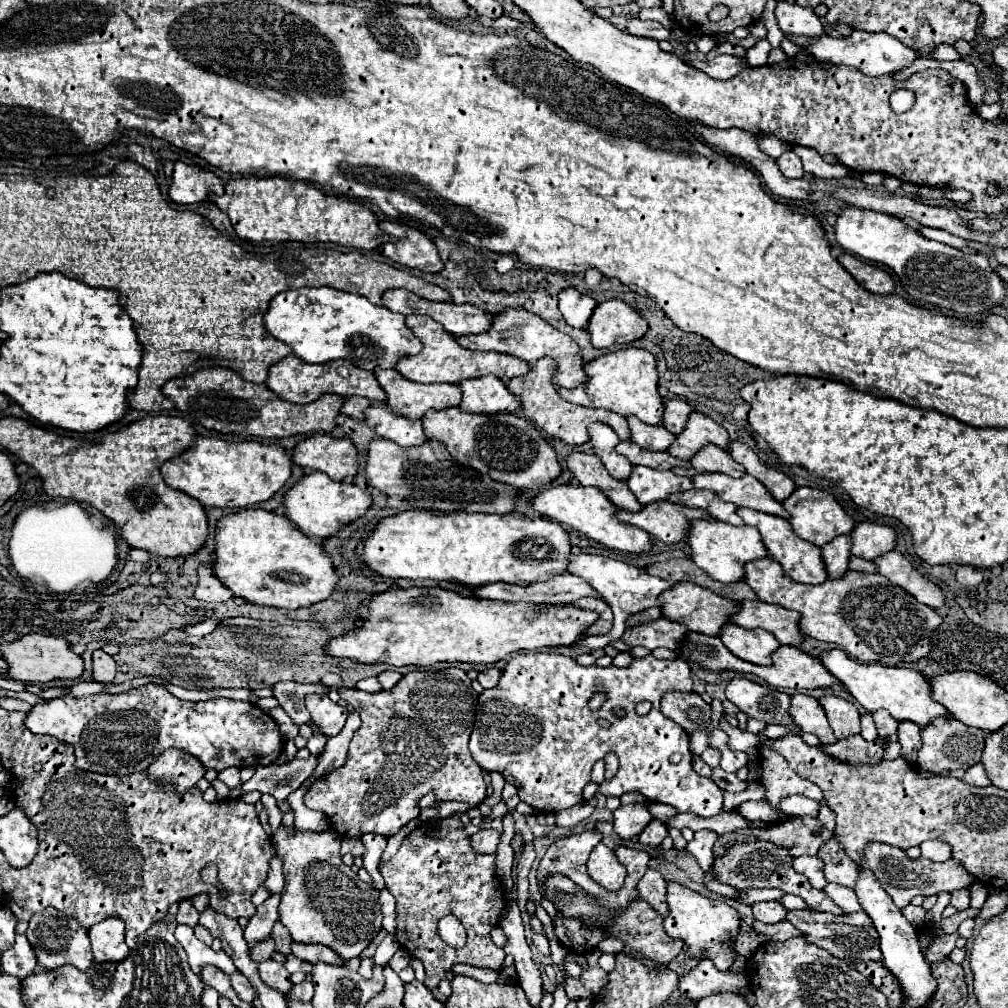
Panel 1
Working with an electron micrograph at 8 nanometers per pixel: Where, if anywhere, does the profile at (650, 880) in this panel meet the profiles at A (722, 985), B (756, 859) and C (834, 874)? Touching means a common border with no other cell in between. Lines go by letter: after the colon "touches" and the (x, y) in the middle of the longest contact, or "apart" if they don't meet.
A: apart
B: apart
C: apart

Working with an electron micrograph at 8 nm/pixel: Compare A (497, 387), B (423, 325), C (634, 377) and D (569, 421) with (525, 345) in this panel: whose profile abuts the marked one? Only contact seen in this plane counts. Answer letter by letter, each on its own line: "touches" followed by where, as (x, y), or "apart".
A: apart
B: touches (491, 351)
C: touches (580, 383)
D: touches (556, 367)

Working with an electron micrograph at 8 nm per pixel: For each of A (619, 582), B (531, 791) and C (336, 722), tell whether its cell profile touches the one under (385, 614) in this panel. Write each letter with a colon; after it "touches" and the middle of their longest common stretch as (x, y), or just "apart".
A: touches (578, 641)
B: touches (532, 650)
C: apart

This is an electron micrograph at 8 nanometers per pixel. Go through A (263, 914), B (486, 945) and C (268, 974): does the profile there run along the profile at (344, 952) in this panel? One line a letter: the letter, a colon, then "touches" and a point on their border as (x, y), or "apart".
A: touches (278, 906)
B: touches (380, 909)
C: apart

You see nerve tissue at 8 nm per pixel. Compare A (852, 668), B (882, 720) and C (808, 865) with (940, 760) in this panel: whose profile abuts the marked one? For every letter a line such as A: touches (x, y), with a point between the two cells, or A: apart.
A: touches (934, 719)
B: apart
C: apart

